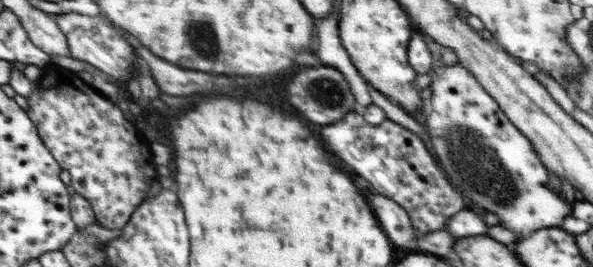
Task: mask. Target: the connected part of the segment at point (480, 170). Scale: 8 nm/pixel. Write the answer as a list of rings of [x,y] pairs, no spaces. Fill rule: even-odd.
[[[414,23],[414,28],[418,28],[433,56],[429,72],[432,75],[429,85],[432,109],[424,109],[427,141],[453,184],[462,189],[470,201],[502,217],[500,225],[518,231],[520,235],[542,228],[560,227],[573,211],[573,203],[549,186],[548,169],[538,157],[534,145],[506,117],[505,111],[494,101],[494,97],[490,97],[470,69],[460,64],[443,64],[440,55],[442,45],[422,33],[420,25]]]

